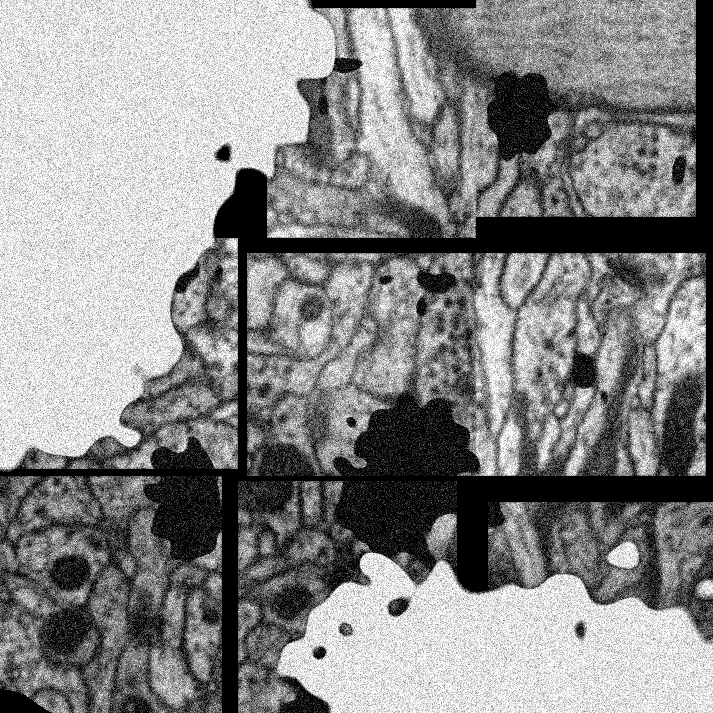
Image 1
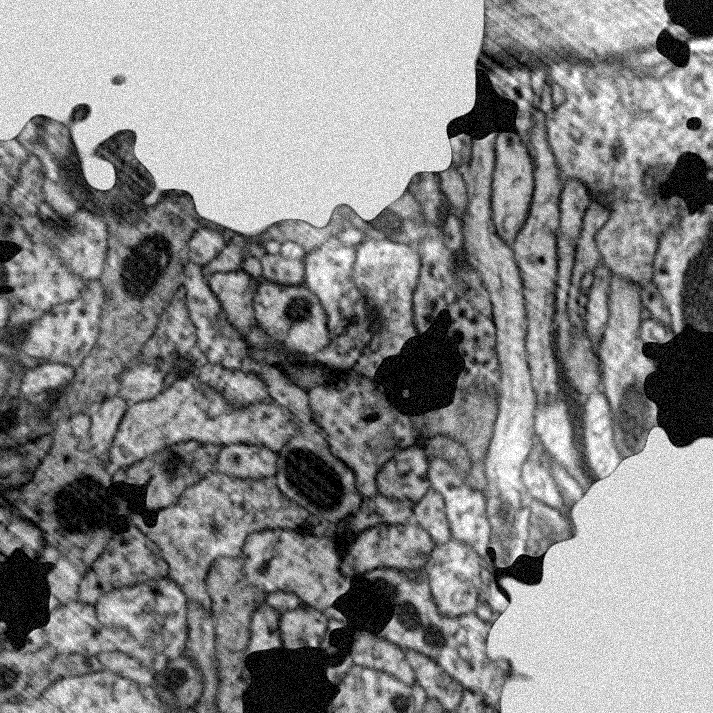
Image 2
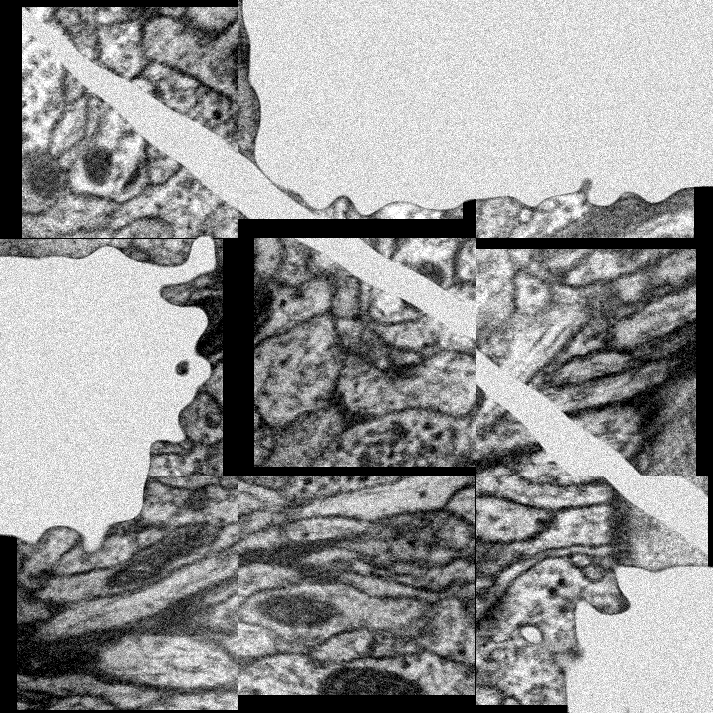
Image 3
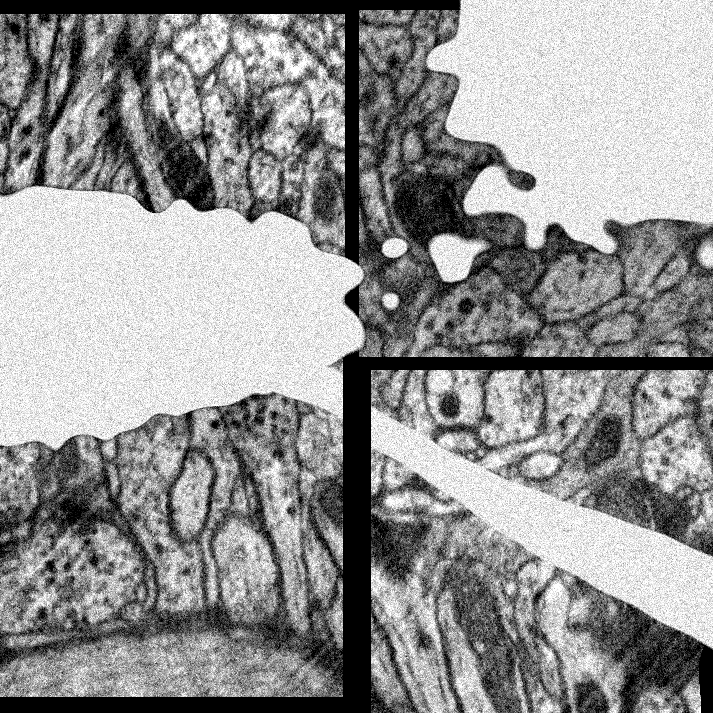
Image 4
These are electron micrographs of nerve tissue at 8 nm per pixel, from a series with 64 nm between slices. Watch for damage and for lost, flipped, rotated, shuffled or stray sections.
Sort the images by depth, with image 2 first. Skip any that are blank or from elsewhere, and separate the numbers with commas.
2, 3, 1, 4

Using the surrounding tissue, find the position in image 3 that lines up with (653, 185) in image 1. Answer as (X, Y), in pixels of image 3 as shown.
(551, 640)

